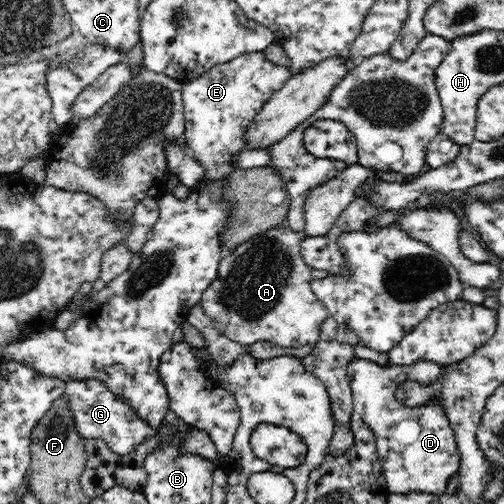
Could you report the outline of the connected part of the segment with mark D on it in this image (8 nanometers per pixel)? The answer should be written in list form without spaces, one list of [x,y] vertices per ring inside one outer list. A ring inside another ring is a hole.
[[[355,357],[347,364],[348,383],[352,387],[354,412],[362,417],[367,428],[373,432],[377,441],[377,453],[387,488],[390,493],[406,494],[410,492],[426,492],[428,495],[441,496],[448,488],[448,480],[458,476],[460,472],[461,456],[458,451],[452,427],[447,416],[443,414],[441,404],[428,402],[414,408],[402,405],[396,398],[395,389],[406,380],[418,381],[423,385],[432,384],[442,374],[442,368],[437,362],[418,360],[410,365],[394,365],[390,362],[386,366],[377,362]]]

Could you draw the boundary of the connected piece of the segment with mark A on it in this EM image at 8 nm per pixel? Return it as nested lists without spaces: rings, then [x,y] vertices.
[[[285,223],[261,232],[234,250],[224,253],[217,276],[204,290],[199,303],[206,317],[214,321],[215,328],[224,340],[229,339],[245,347],[254,342],[270,341],[286,348],[298,348],[305,344],[314,346],[321,340],[322,324],[330,315],[310,284],[326,276],[318,276],[320,272],[312,270],[301,257],[301,242],[306,237],[304,230],[294,231]]]

